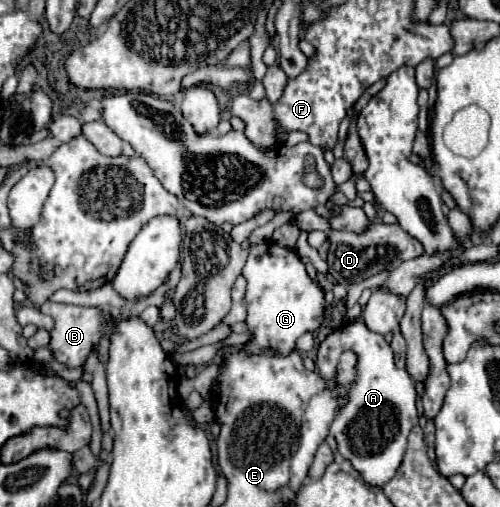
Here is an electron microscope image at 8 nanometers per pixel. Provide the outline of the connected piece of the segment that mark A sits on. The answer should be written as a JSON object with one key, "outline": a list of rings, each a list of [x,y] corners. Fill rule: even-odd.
{"outline":[[[349,322],[339,326],[319,344],[315,364],[327,384],[335,384],[337,360],[345,350],[353,350],[359,356],[357,380],[349,390],[347,404],[339,410],[331,424],[331,434],[341,456],[361,472],[363,480],[367,484],[383,486],[395,476],[407,448],[407,436],[419,420],[415,406],[415,382],[407,372],[395,366],[391,346],[383,336],[371,332],[363,322]]]}

